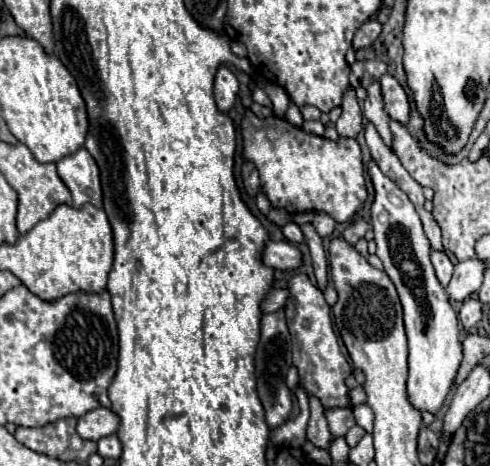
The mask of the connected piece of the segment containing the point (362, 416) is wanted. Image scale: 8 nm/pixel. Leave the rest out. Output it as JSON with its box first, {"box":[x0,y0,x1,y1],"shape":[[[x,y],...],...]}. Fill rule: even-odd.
{"box":[352,403,374,433],"shape":[[[362,403],[362,405],[356,405],[352,411],[354,411],[354,417],[356,417],[356,423],[360,427],[364,427],[366,433],[372,433],[372,423],[374,423],[372,409],[366,403]]]}

